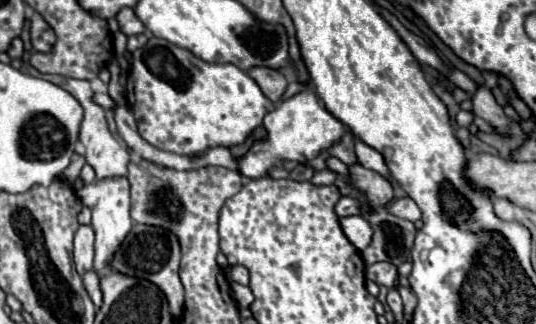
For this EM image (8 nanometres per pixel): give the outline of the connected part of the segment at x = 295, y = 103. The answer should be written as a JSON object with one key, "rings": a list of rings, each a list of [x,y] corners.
{"rings":[[[304,90],[298,92],[292,98],[282,100],[276,110],[268,112],[264,116],[264,128],[268,130],[268,140],[264,142],[256,142],[252,146],[252,150],[238,162],[240,164],[240,172],[248,178],[264,178],[266,172],[282,160],[296,160],[296,162],[310,162],[312,158],[316,158],[318,154],[322,154],[324,150],[332,148],[336,142],[340,142],[340,138],[346,132],[346,126],[336,120],[318,100],[314,90]]]}

